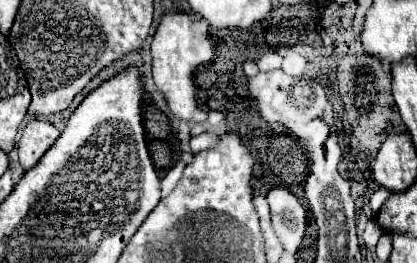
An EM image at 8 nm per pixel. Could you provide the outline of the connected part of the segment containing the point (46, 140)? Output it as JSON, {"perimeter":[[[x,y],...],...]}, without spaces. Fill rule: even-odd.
{"perimeter":[[[30,120],[18,142],[18,160],[22,168],[30,170],[32,166],[36,166],[58,136],[60,132],[52,124],[44,120]]]}

